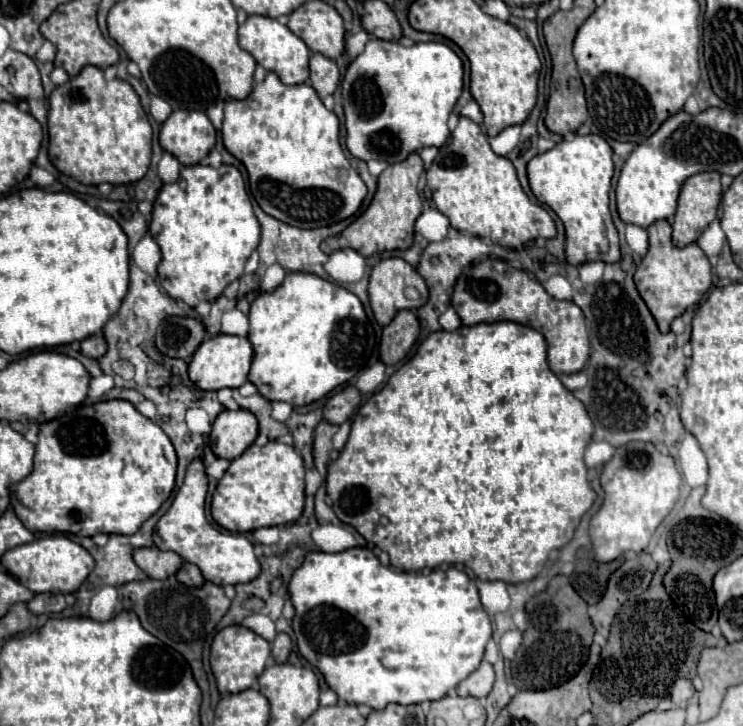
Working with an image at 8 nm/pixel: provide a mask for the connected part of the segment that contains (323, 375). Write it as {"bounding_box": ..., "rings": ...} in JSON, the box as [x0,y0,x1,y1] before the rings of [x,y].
{"bounding_box":[249,273,377,407],"rings":[[[287,273],[275,291],[251,303],[249,341],[255,351],[249,381],[267,401],[285,401],[293,407],[313,403],[347,383],[369,363],[377,347],[363,305],[353,293],[303,273]]]}

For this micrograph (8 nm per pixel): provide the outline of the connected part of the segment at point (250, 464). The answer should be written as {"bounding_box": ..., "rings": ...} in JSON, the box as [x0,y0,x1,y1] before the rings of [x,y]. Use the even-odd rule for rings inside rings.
{"bounding_box":[211,441,305,533],"rings":[[[269,441],[263,447],[251,445],[241,457],[231,461],[229,469],[219,479],[211,501],[211,515],[217,525],[231,533],[293,523],[301,517],[305,505],[303,477],[303,459],[291,445],[279,441]]]}

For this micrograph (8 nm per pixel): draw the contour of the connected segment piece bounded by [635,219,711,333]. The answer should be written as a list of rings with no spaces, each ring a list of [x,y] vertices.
[[[665,219],[649,225],[647,233],[649,251],[635,271],[635,285],[651,315],[655,317],[659,331],[669,333],[671,321],[679,317],[687,307],[695,305],[711,287],[711,265],[707,255],[697,247],[697,243],[691,243],[683,249],[675,247],[671,241],[671,225]]]

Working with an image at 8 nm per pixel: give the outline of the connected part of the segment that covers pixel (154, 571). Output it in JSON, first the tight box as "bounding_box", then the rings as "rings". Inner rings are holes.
{"bounding_box":[133,547,183,579],"rings":[[[139,547],[133,551],[133,559],[153,579],[167,579],[183,563],[177,553],[161,551],[157,547]]]}

